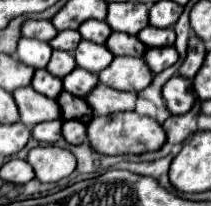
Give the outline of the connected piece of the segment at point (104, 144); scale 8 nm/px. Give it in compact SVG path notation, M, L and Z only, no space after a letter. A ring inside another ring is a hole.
M127 111L105 117L93 117L91 123L87 123L87 139L89 145L101 155L139 155L159 149L165 143L165 131L155 119L139 115L135 111Z

